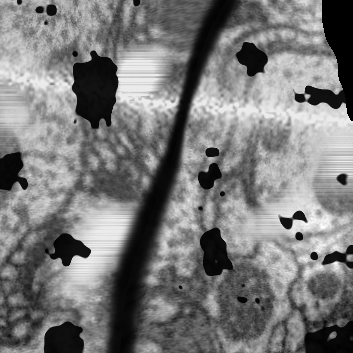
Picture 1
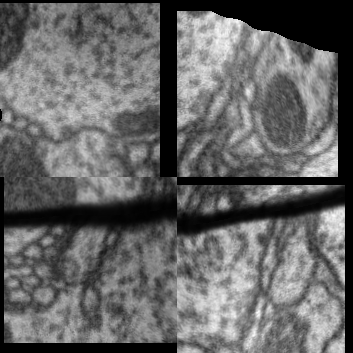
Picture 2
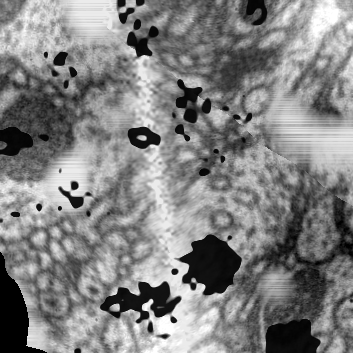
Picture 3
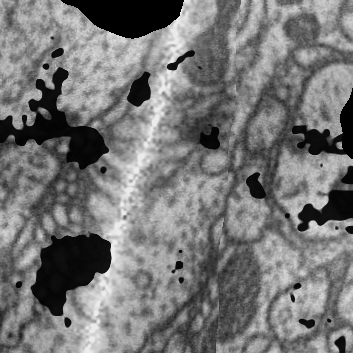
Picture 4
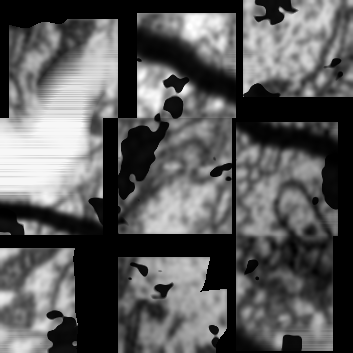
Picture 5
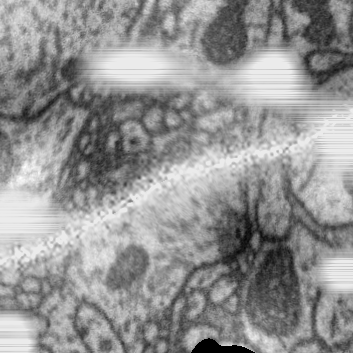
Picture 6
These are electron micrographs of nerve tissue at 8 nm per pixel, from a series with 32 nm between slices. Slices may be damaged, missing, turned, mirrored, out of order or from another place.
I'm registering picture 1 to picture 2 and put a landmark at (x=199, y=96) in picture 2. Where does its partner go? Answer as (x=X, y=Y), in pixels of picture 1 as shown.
(x=98, y=27)

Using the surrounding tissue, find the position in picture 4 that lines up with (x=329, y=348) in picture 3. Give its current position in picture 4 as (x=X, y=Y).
(x=268, y=350)

